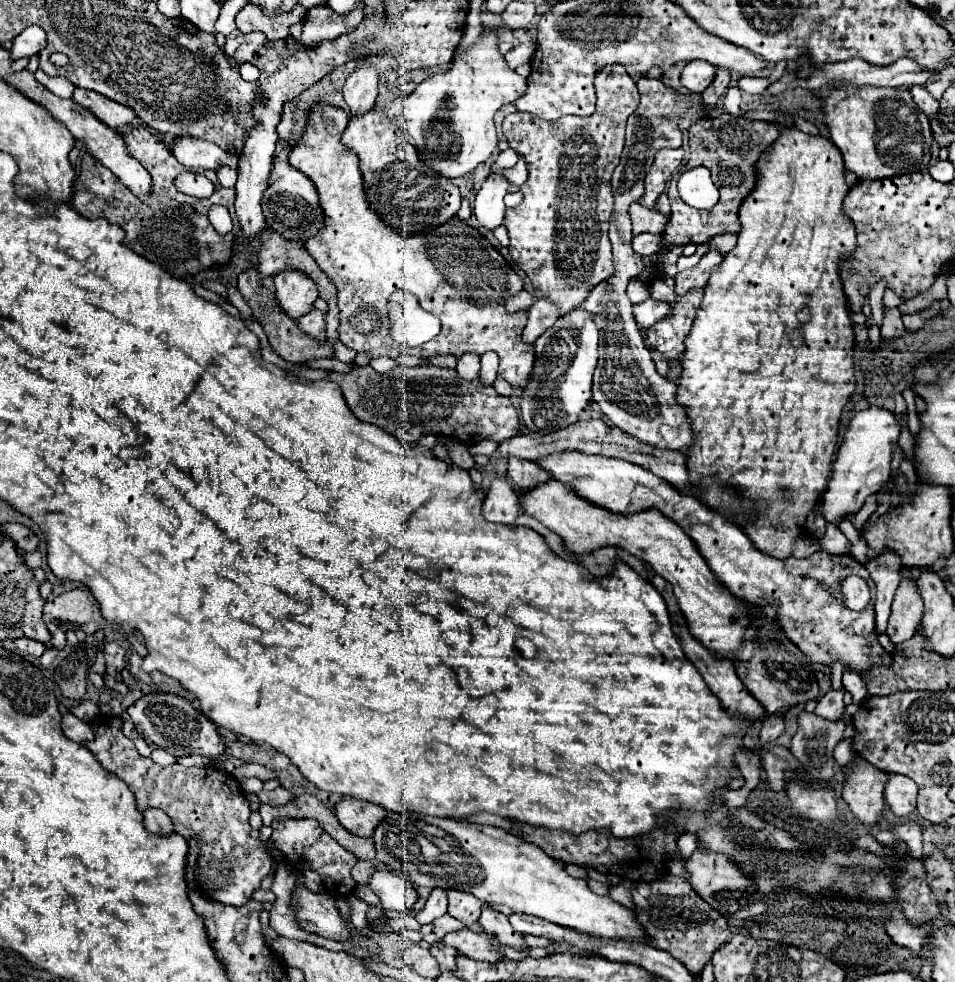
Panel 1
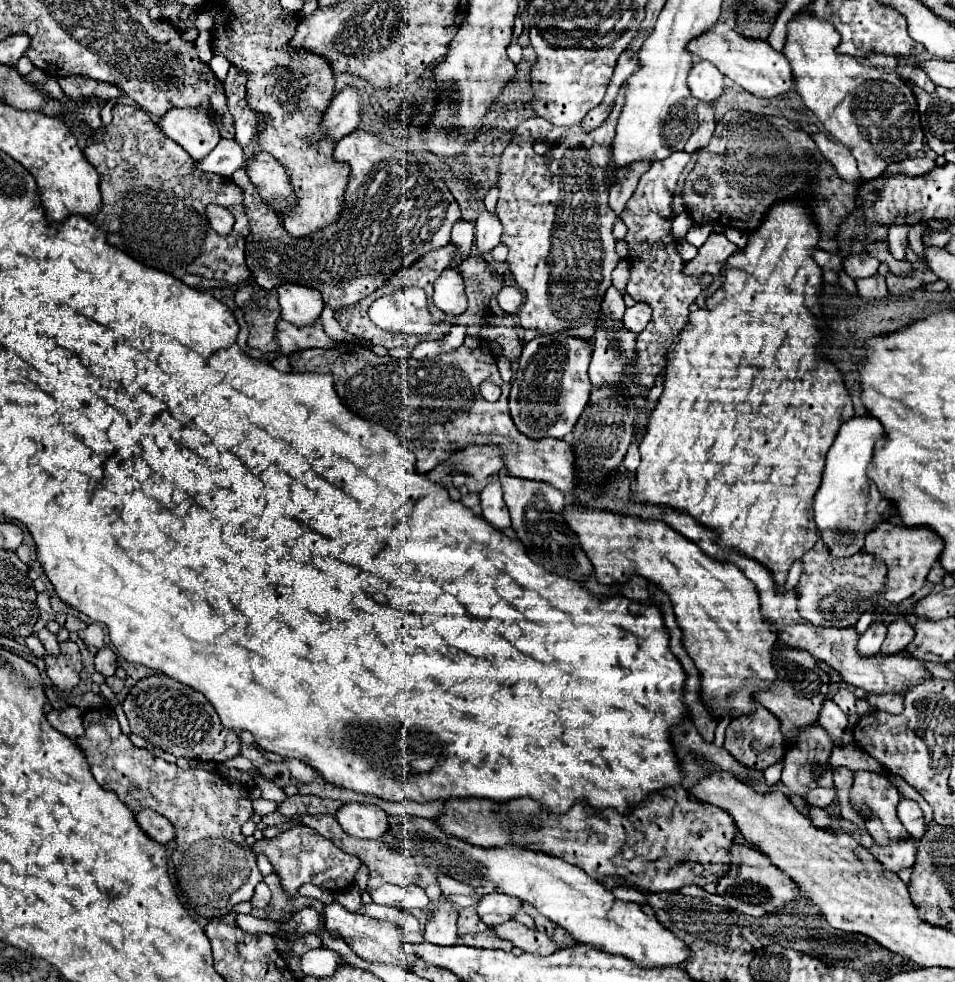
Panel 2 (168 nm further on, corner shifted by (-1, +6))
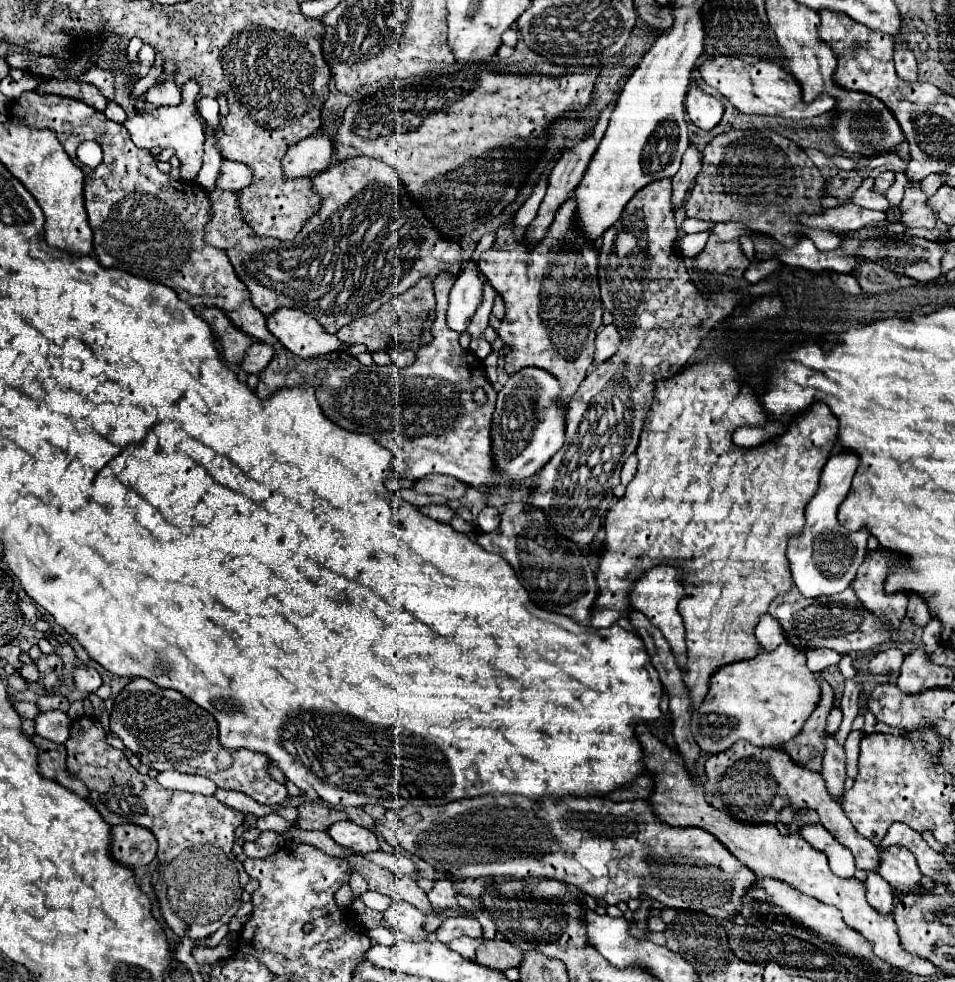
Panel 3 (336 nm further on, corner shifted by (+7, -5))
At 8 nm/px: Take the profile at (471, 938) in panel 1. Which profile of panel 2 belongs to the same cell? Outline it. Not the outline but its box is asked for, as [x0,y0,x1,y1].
[460,929,512,951]

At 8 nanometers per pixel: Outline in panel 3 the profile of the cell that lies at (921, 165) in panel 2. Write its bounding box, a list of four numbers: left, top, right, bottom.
[872,170,894,194]

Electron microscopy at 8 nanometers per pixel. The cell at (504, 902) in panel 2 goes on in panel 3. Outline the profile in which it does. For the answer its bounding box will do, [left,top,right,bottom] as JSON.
[436,914,482,944]

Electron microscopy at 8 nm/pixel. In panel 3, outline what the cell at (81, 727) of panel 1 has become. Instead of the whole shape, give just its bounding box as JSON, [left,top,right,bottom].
[36,710,70,744]

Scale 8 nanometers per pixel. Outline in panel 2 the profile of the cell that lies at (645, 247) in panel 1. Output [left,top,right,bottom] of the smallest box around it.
[672,211,694,239]

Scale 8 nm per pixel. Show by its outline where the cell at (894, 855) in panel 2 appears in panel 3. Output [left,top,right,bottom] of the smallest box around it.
[866,872,894,912]

